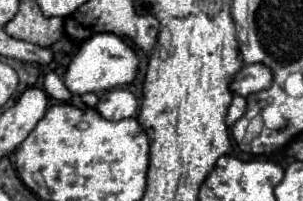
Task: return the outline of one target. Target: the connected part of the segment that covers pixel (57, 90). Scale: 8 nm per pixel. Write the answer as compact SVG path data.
M48 73L48 75L46 75L46 79L44 79L44 89L46 89L46 93L48 93L50 97L54 97L54 99L58 99L58 101L72 103L72 105L76 105L76 107L84 107L82 99L80 99L78 95L72 95L56 73Z

